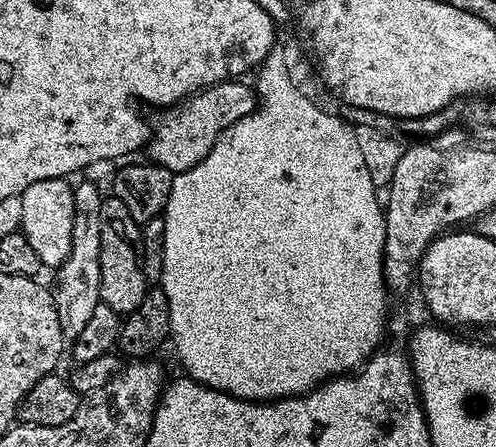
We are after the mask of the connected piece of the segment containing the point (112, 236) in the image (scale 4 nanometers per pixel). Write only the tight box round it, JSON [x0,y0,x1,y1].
[100,198,148,316]

